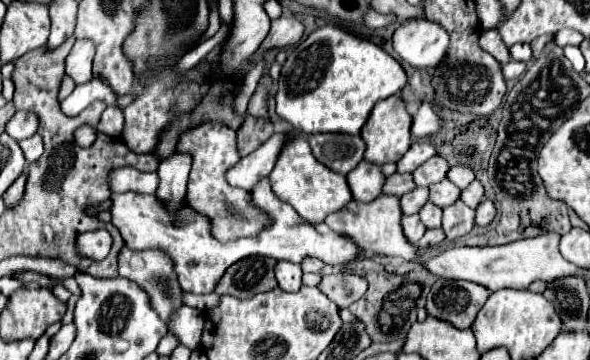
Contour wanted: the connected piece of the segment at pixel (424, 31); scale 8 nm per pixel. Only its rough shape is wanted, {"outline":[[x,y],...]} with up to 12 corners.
{"outline":[[426,18],[396,28],[394,50],[416,68],[436,68],[448,32]]}

